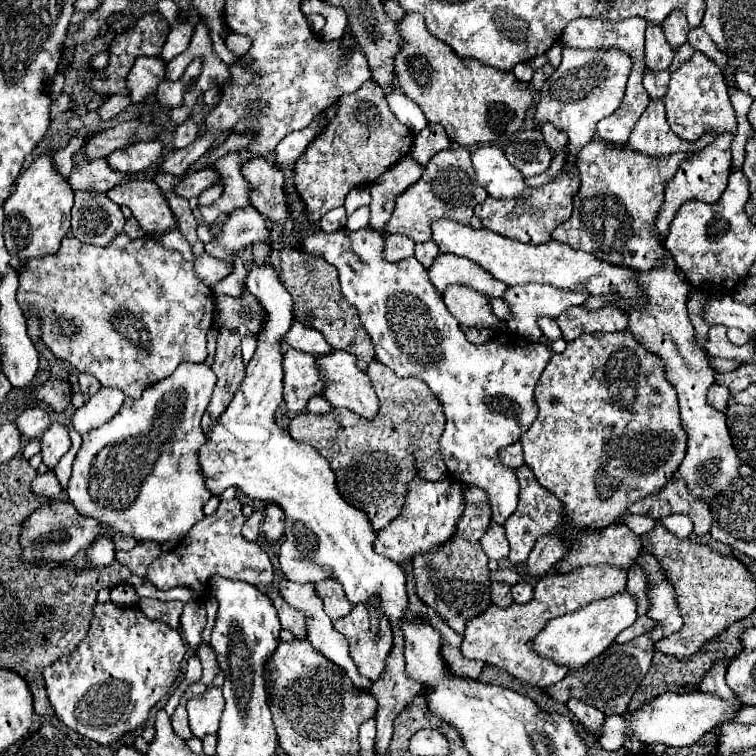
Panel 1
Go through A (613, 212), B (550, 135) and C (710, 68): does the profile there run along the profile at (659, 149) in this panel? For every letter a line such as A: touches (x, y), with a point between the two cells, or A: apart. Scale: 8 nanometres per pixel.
A: touches (653, 155)
B: apart
C: touches (675, 133)

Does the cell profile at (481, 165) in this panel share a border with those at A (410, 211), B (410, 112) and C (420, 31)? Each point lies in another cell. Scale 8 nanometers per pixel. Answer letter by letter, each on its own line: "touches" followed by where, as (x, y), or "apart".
A: touches (475, 174)
B: apart
C: touches (487, 143)

